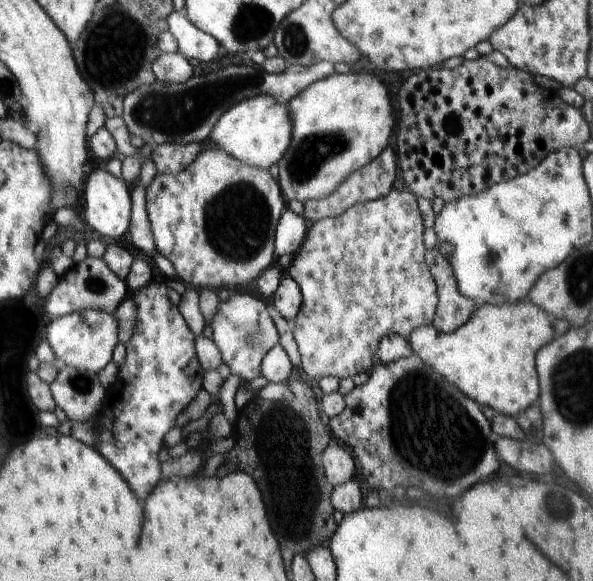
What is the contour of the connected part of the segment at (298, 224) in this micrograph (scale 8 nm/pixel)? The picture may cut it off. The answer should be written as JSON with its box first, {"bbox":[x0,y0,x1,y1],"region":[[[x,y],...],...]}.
{"bbox":[274,206,307,256],"region":[[[288,206],[282,211],[274,235],[274,256],[295,256],[304,242],[307,229],[304,216],[298,216]]]}

